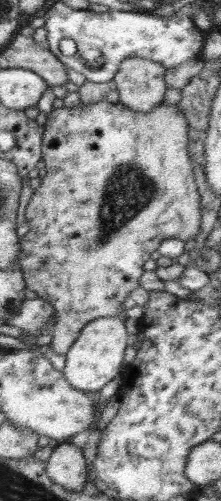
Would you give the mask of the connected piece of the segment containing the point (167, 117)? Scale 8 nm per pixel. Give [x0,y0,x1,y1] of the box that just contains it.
[20,100,201,354]

